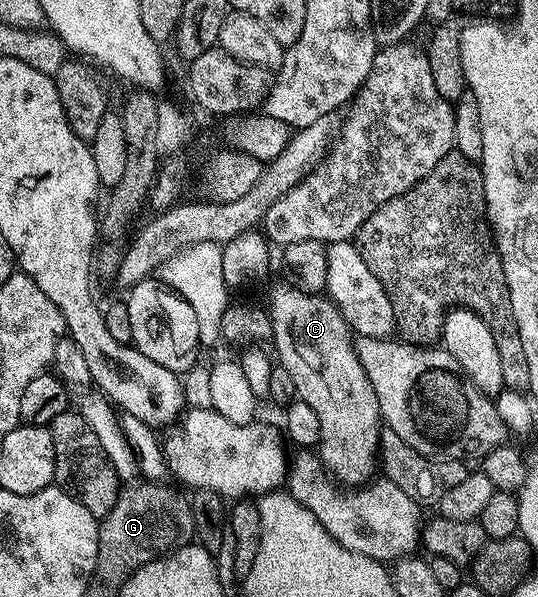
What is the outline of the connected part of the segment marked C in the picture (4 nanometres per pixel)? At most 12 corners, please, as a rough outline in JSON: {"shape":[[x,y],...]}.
{"shape":[[276,285],[277,363],[339,485],[371,483],[384,421],[350,323]]}

